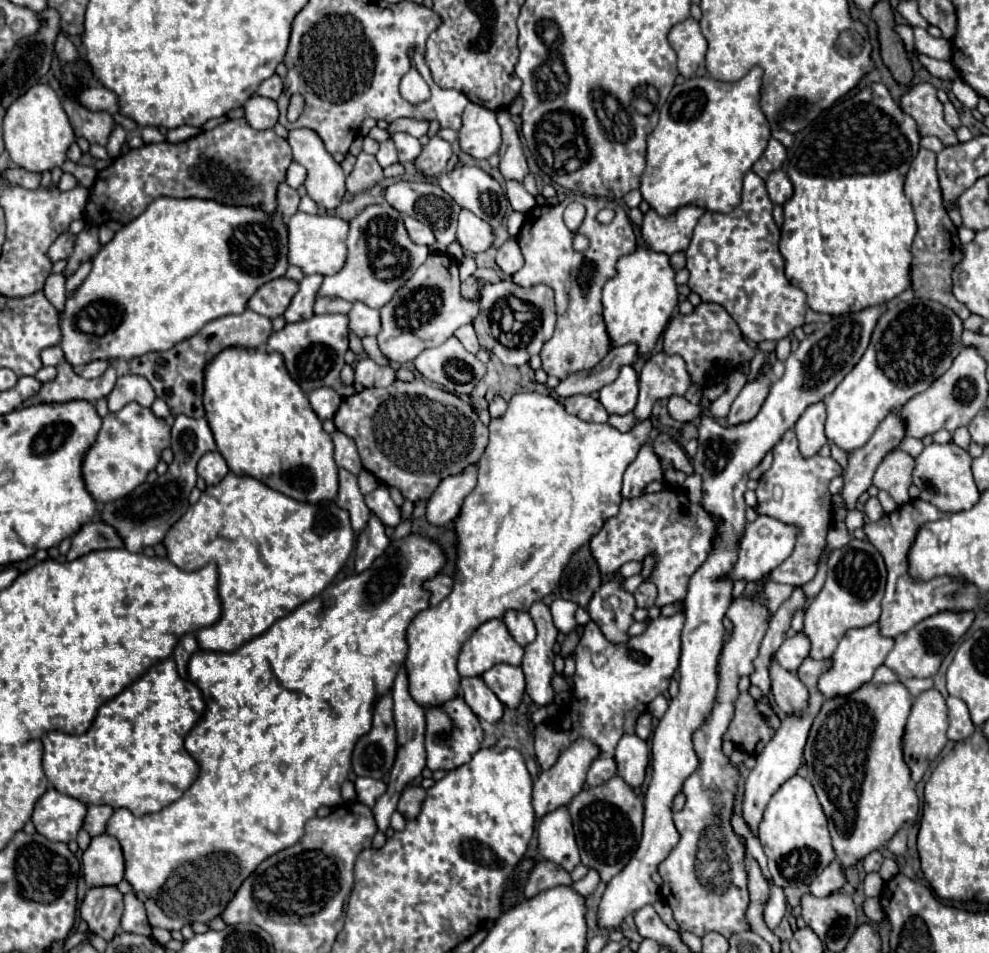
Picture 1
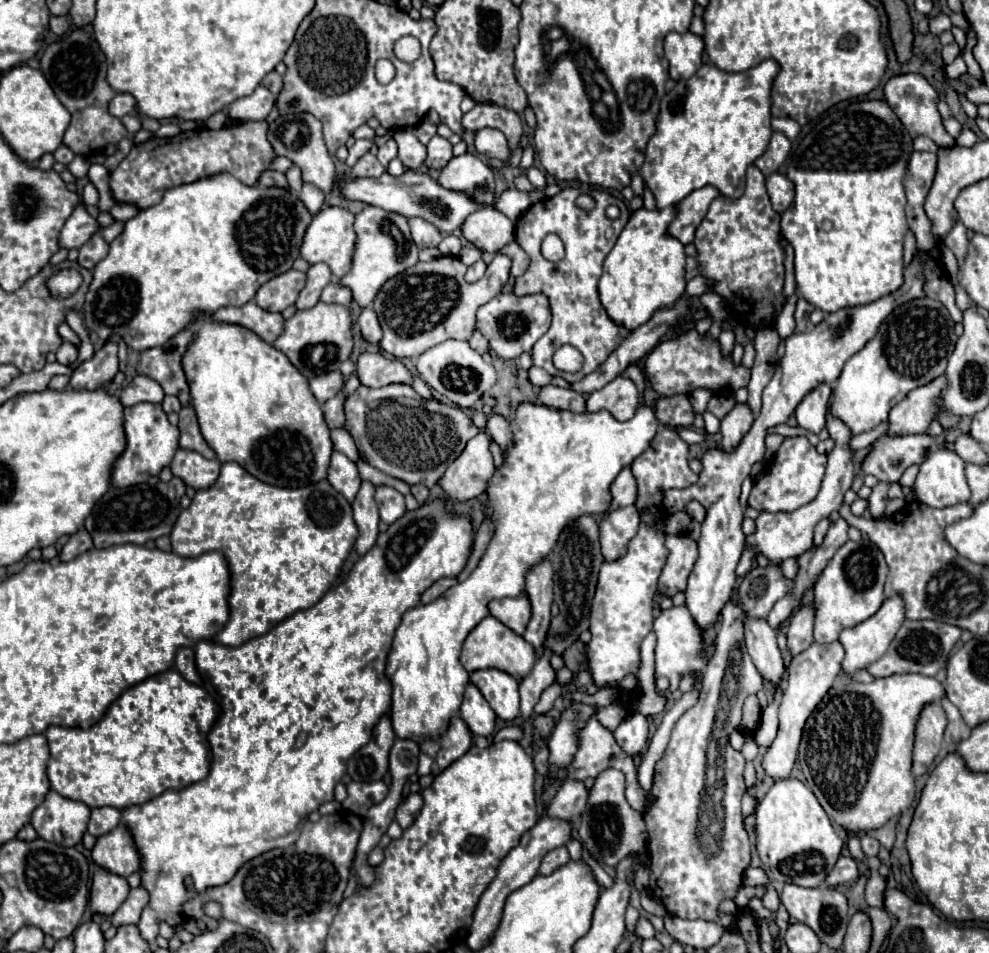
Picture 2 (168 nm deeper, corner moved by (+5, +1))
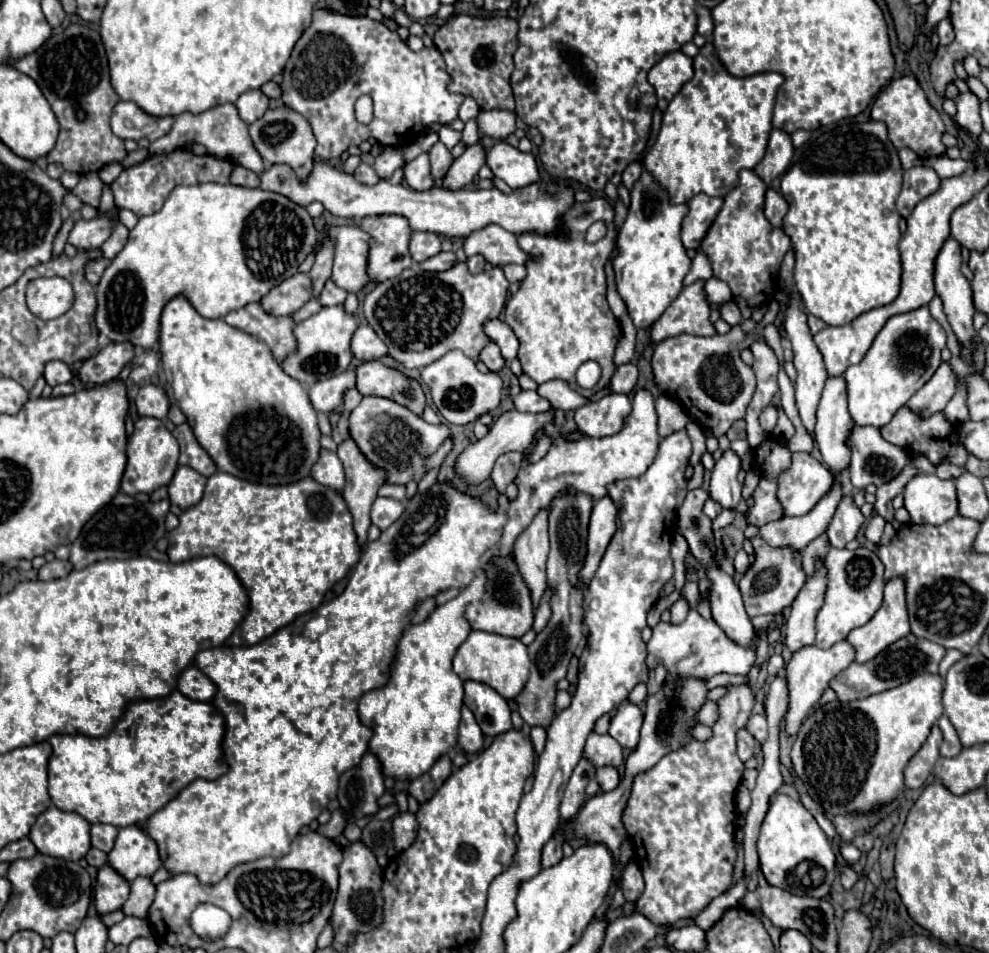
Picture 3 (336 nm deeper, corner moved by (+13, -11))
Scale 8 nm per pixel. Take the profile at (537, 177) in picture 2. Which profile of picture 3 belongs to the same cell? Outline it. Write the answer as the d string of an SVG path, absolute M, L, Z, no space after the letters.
M498 142L488 150L486 164L492 168L494 176L502 178L510 188L524 188L538 182L538 162L532 152L520 152L518 148Z

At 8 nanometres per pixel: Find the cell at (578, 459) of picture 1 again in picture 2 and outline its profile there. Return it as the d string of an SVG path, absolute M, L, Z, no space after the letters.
M520 402L514 418L510 420L510 428L512 446L502 452L504 462L496 466L492 478L486 484L488 502L484 506L484 516L494 524L494 534L486 546L484 556L464 582L448 588L448 592L444 592L432 604L420 604L408 610L402 616L400 626L396 628L386 676L392 680L390 720L398 738L412 738L420 742L424 736L436 736L436 732L444 728L444 720L458 714L464 688L470 682L470 674L458 660L462 642L466 640L468 632L490 614L490 600L518 598L524 594L526 574L550 556L562 530L570 522L580 516L602 516L604 512L608 512L612 502L610 484L622 468L630 466L634 458L640 456L644 448L648 448L652 436L658 430L658 420L654 416L654 410L648 406L640 406L634 418L620 422L614 420L610 412L572 414L544 404Z

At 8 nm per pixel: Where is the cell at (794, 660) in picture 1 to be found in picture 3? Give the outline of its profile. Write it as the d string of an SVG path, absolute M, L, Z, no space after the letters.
M820 566L814 574L810 574L790 606L790 616L786 620L786 646L792 652L814 644L814 620L824 604L824 592L828 586L826 574L826 566Z

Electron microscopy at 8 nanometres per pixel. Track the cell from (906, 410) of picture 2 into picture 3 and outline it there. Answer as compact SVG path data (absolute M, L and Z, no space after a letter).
M942 362L934 376L908 400L908 408L916 408L920 416L932 416L932 412L942 412L948 400L956 392L956 376L948 362Z

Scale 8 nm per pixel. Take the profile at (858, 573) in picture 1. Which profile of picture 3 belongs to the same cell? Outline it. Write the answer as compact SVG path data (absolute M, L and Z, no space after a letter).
M830 548L828 556L824 558L828 568L828 590L824 606L816 616L816 646L830 648L832 644L844 640L850 630L864 626L880 608L882 604L882 590L884 590L884 564L876 556L874 550L858 548L858 550L838 550Z

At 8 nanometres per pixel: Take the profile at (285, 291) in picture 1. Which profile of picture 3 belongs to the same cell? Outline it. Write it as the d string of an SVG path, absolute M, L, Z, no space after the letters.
M296 272L292 278L284 280L276 288L272 288L260 304L266 312L274 316L290 316L300 310L312 298L312 278L310 274Z

